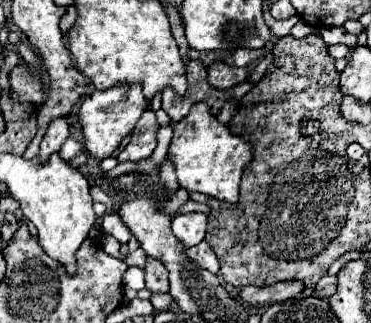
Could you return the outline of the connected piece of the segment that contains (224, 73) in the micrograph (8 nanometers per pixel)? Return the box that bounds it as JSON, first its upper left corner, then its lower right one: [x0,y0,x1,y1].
[208,60,248,90]

